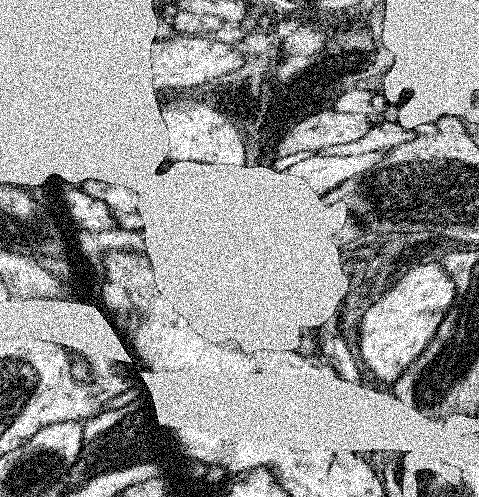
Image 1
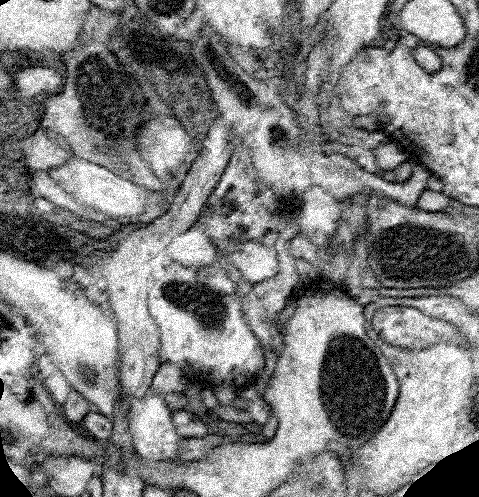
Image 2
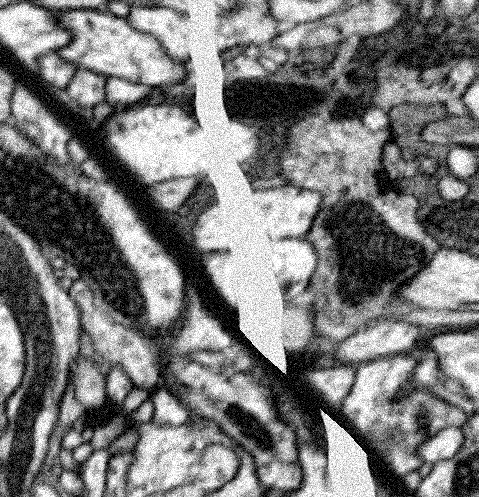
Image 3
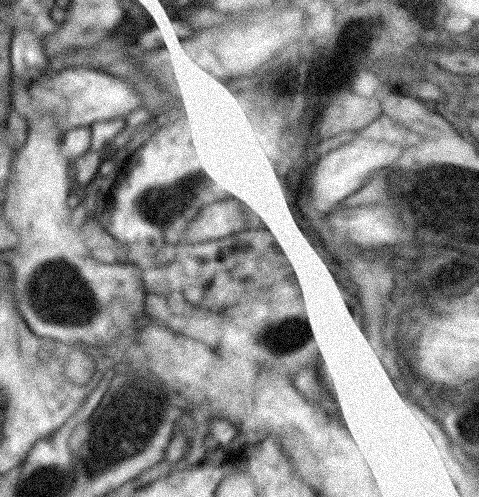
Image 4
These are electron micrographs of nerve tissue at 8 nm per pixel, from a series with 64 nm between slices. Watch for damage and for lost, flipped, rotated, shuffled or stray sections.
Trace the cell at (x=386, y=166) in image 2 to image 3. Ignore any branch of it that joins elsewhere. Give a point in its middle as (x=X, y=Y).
(x=168, y=412)

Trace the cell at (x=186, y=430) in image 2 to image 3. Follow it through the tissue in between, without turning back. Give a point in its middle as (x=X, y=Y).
(x=86, y=88)

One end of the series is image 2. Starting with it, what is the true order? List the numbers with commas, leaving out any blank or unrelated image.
2, 4, 1, 3

